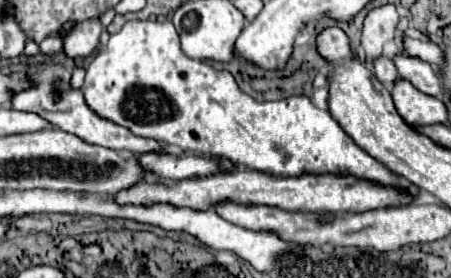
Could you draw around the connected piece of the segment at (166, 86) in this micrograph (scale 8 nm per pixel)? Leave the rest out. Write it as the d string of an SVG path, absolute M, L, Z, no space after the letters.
M130 20L120 32L112 34L108 44L100 48L96 58L86 70L82 86L88 106L120 126L126 126L136 136L156 138L166 146L178 146L180 152L228 158L236 164L244 164L252 170L270 172L276 176L300 176L304 172L314 174L352 174L364 180L378 180L382 184L400 186L402 178L386 170L384 164L368 156L358 148L328 110L316 108L306 96L292 96L278 102L256 102L252 96L240 90L234 76L228 70L216 70L214 66L188 58L180 48L180 38L170 20Z

